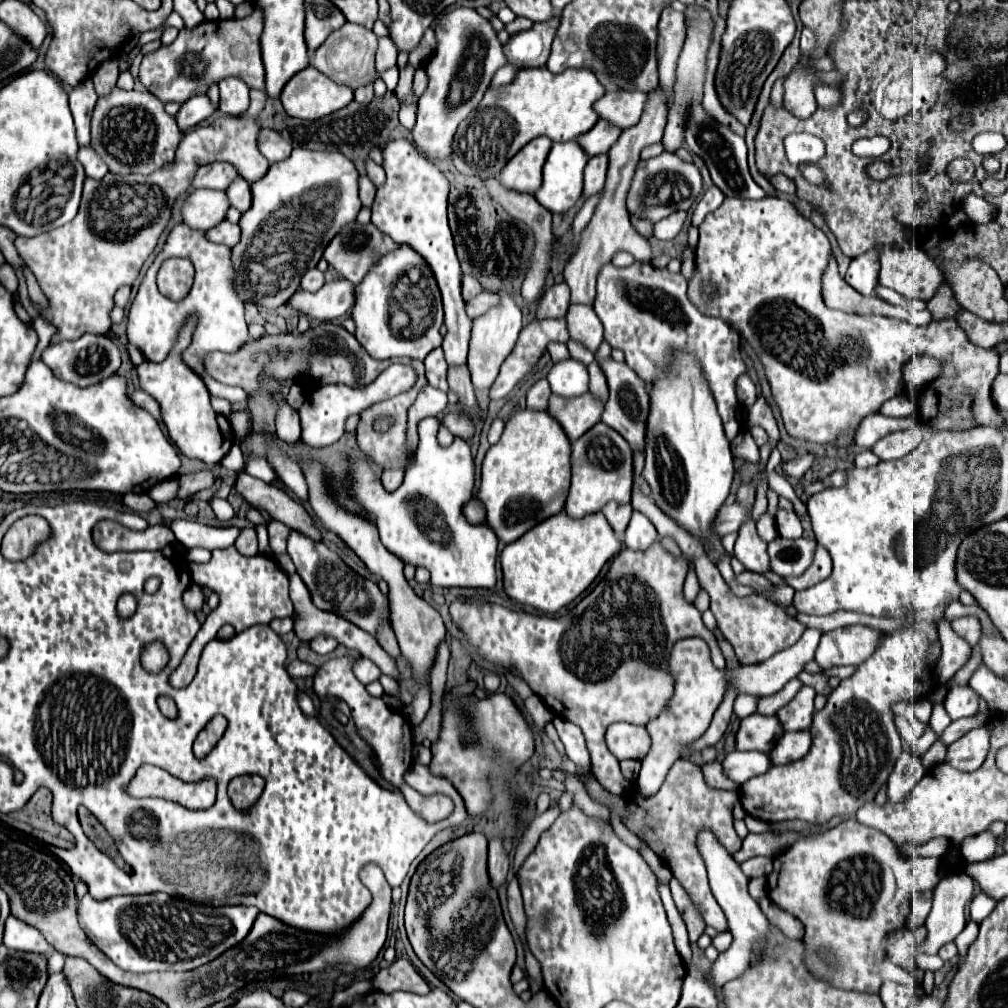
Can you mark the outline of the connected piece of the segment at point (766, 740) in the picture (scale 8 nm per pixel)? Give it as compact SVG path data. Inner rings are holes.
M748 715L740 721L740 729L736 733L736 749L740 751L762 751L770 753L778 739L782 737L784 727L780 727L780 721L768 715Z

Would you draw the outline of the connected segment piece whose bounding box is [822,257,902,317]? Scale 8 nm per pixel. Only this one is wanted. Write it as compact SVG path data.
M830 259L828 271L822 279L822 295L824 303L830 309L846 311L846 313L860 313L860 315L884 315L884 317L900 317L902 307L894 307L878 297L864 297L854 291L838 273L836 259Z

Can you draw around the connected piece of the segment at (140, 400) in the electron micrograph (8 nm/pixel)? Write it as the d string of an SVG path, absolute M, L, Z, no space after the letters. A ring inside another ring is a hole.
M136 389L136 391L130 395L130 399L132 399L138 407L142 407L142 409L150 411L150 415L152 415L160 425L164 425L164 421L162 421L162 413L160 413L160 405L158 405L158 403L156 403L156 399L152 399L146 391Z

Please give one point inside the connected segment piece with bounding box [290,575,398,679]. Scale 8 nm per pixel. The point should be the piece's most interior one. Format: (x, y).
(311, 622)

